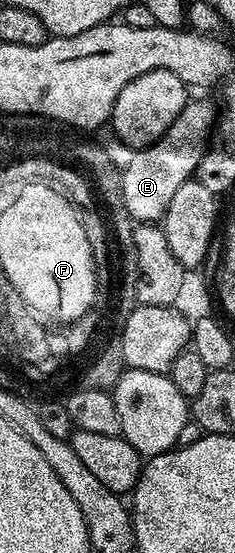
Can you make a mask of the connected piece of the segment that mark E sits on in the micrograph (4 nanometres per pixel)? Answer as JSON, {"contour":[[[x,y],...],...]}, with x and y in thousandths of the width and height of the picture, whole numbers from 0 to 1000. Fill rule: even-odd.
{"contour":[[[813,179],[643,264],[574,269],[562,297],[519,309],[528,369],[574,403],[672,405],[706,392],[715,373],[732,369],[766,333],[830,320],[851,289],[881,275],[923,215],[923,190],[885,181]]]}

